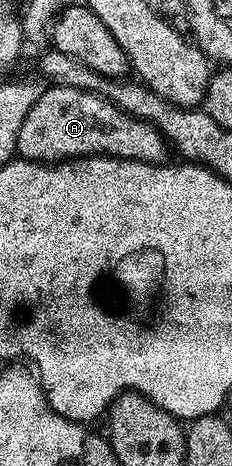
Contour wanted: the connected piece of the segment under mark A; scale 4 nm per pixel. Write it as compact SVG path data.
M91 93L88 105L48 105L48 101L44 101L44 105L40 105L40 117L26 115L22 131L18 131L16 148L21 158L45 163L97 155L160 163L165 160L166 142L156 126L124 113L99 93Z

